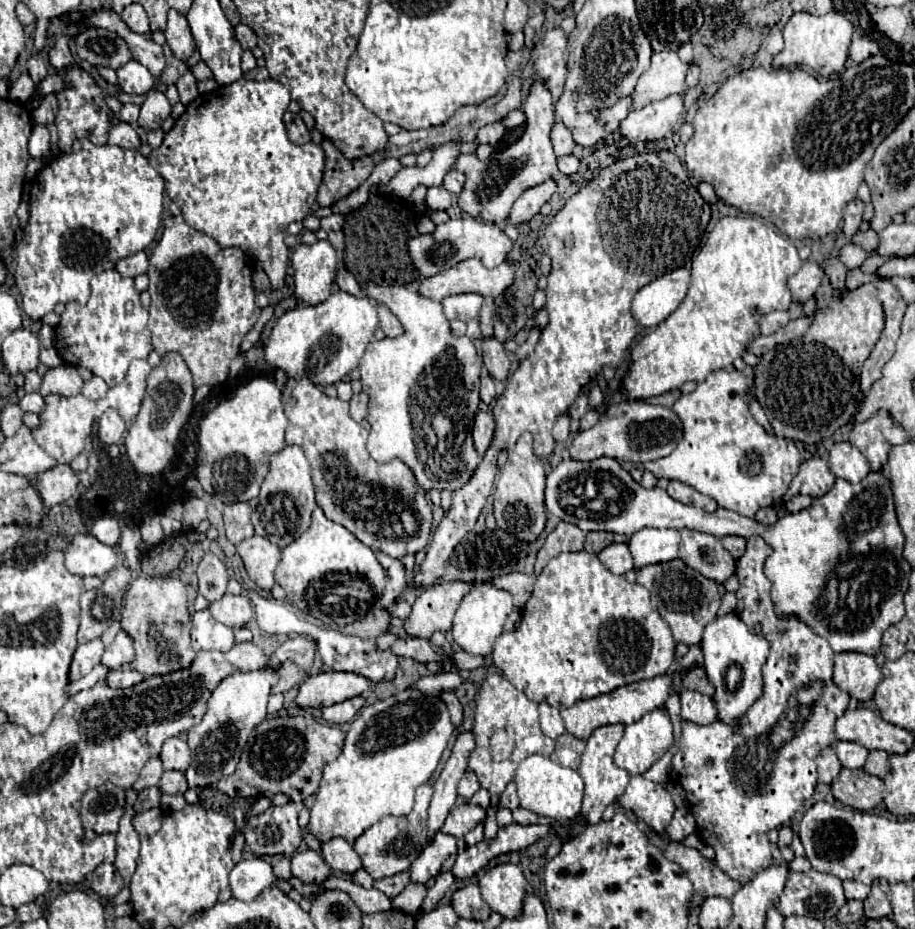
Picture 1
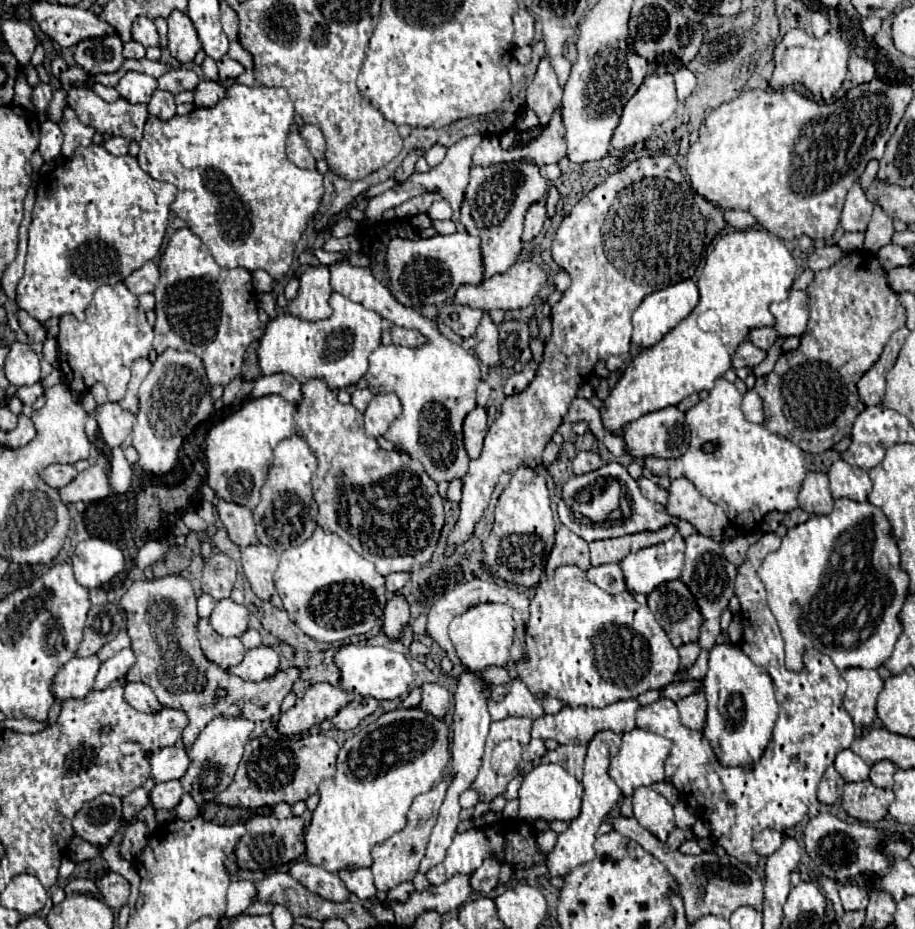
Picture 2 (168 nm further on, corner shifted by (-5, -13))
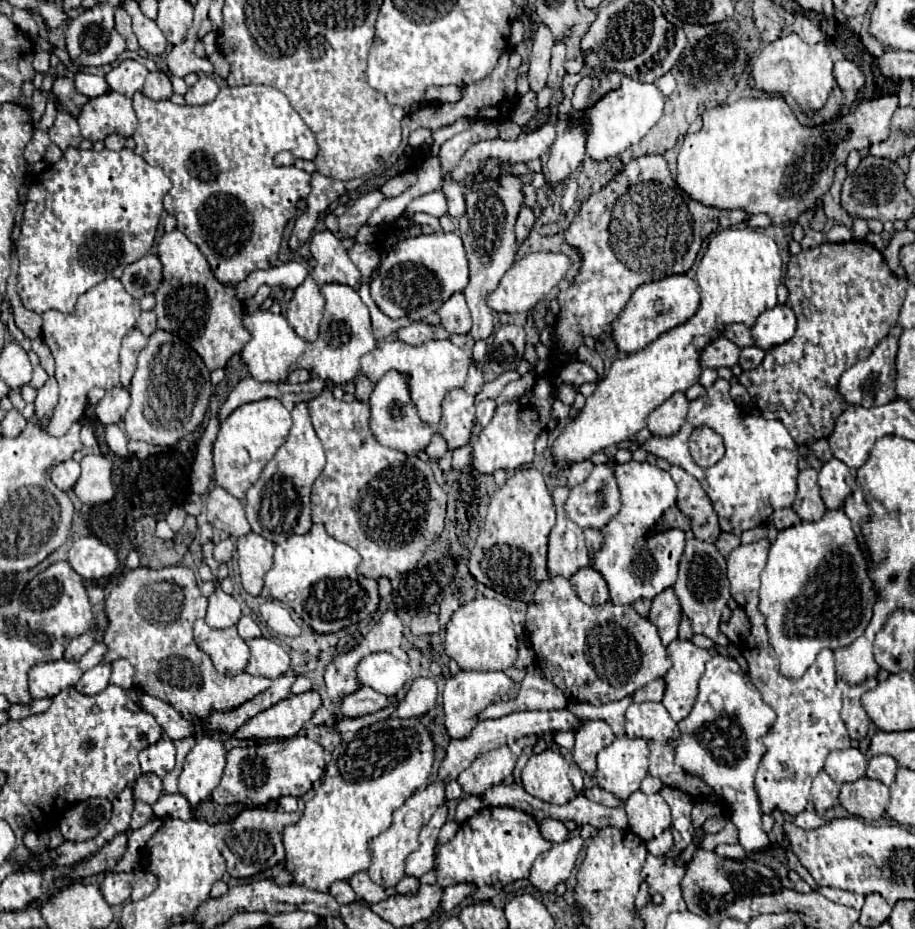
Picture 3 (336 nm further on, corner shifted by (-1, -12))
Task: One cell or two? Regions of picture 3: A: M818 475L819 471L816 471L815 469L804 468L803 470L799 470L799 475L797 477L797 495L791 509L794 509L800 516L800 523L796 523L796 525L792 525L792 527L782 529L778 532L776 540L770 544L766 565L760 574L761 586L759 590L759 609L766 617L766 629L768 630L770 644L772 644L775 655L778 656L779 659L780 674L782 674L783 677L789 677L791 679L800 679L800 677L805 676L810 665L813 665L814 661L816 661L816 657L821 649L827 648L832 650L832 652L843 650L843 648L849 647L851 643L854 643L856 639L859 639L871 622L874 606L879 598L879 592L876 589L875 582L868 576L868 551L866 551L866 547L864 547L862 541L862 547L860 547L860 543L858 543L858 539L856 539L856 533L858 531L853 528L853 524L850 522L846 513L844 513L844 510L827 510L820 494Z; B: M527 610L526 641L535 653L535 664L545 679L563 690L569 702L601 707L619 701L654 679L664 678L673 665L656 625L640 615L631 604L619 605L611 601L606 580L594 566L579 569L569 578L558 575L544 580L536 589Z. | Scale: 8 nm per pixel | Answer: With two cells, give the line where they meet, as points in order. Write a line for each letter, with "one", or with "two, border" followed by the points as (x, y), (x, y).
A: two, border (826, 509), (817, 520), (801, 520)
B: two, border (569, 578), (569, 583), (585, 602), (600, 603), (609, 600)

